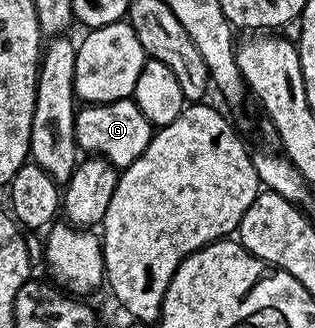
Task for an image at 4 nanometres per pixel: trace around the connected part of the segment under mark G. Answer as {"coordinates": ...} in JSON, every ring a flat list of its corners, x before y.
{"coordinates":[[131,98,109,104,90,104,81,107,76,114,76,145,79,151,109,160,118,170,129,168,144,153,153,135,154,125]]}

